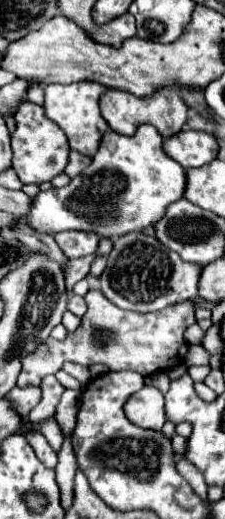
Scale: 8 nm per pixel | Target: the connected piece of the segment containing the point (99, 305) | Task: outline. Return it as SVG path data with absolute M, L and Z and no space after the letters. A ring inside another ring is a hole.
M90 289L84 299L88 303L88 311L82 317L80 327L74 333L66 335L64 341L48 337L48 341L44 341L36 349L36 353L26 355L22 359L22 371L16 381L18 387L26 387L30 383L40 385L42 377L58 373L66 361L84 367L100 363L106 365L110 371L136 371L144 377L154 375L158 371L168 371L184 363L188 345L182 333L188 325L196 323L194 305L190 301L154 313L134 313L116 307L98 289Z

